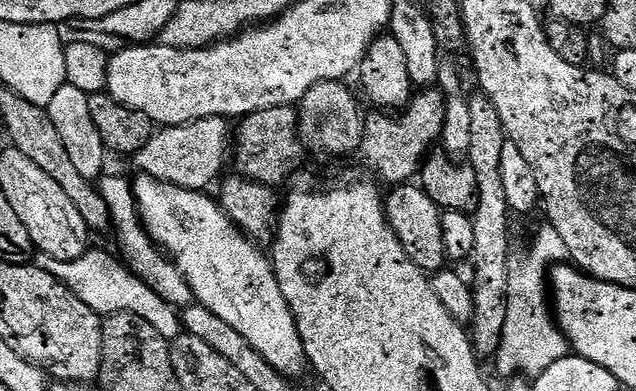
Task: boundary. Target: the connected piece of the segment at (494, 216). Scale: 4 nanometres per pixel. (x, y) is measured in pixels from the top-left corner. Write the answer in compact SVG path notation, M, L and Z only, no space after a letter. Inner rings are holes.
M478 93L470 99L472 113L472 149L468 156L468 166L476 173L478 186L478 208L472 213L476 229L476 245L472 256L474 263L474 317L472 320L472 342L479 360L493 360L502 349L504 321L508 315L508 287L510 285L510 219L512 212L508 197L504 197L504 180L500 177L500 157L508 142L506 130L492 101Z

